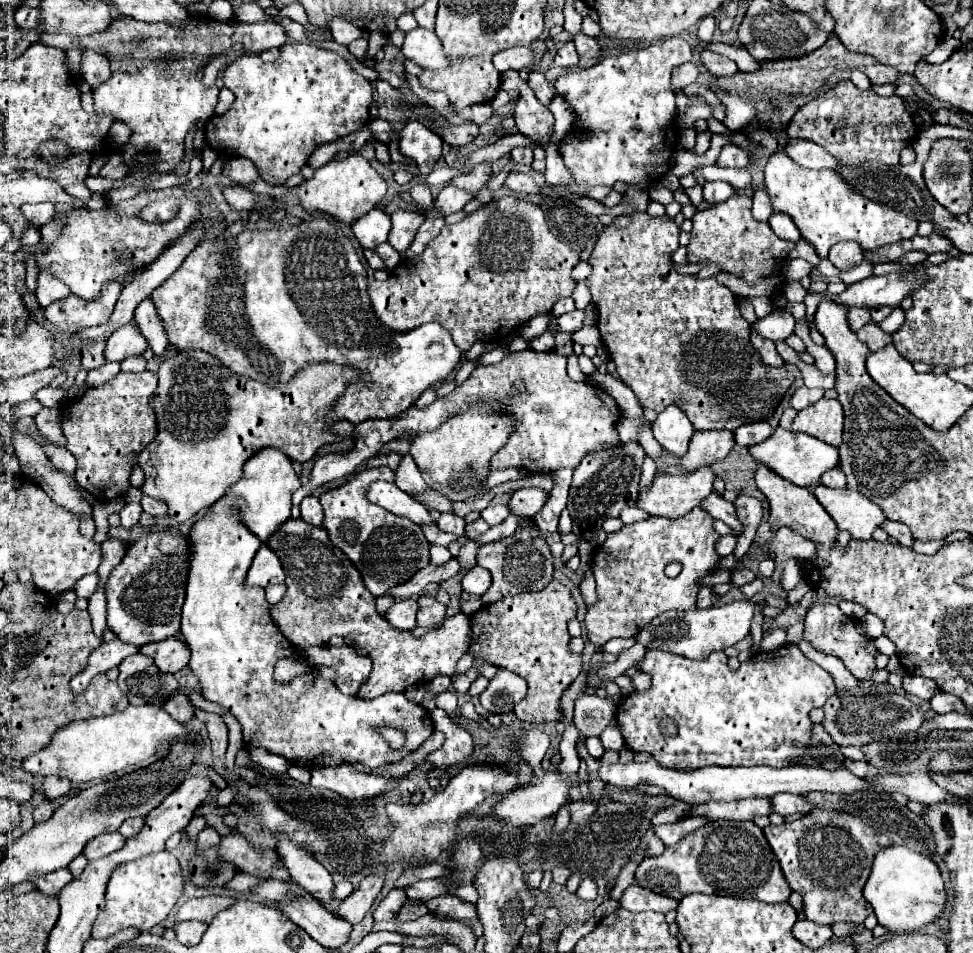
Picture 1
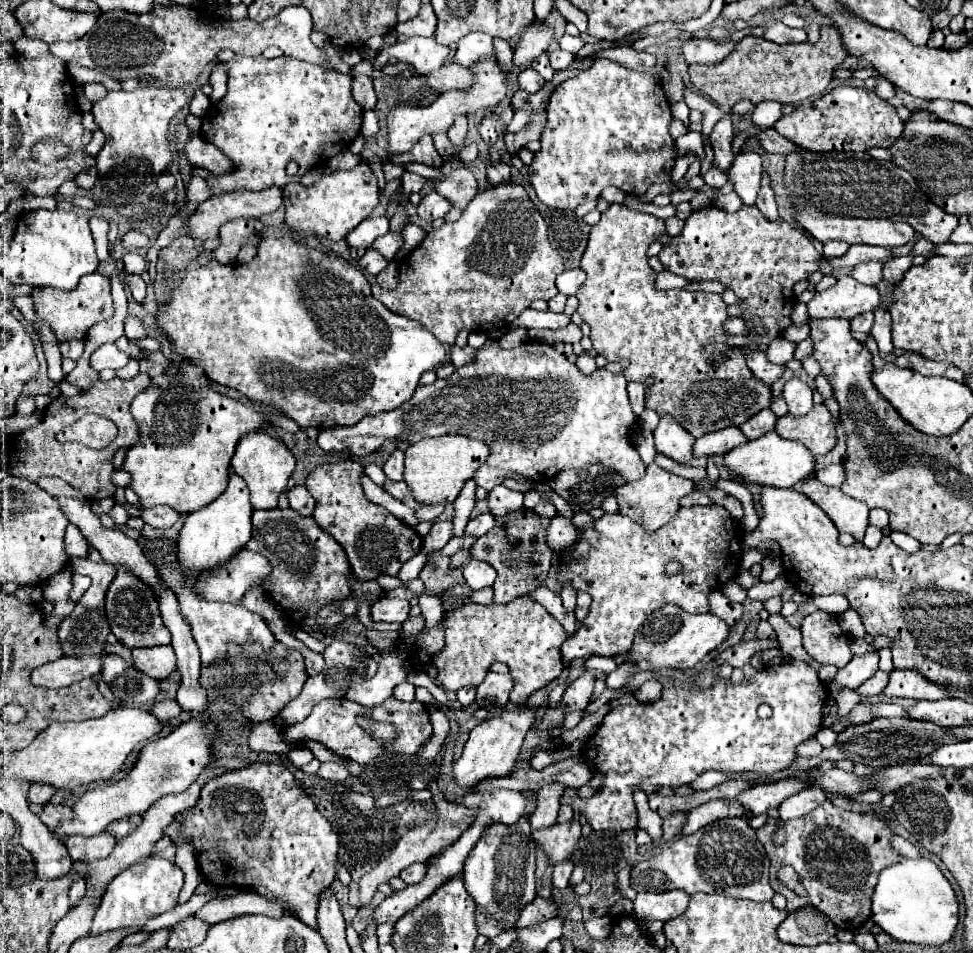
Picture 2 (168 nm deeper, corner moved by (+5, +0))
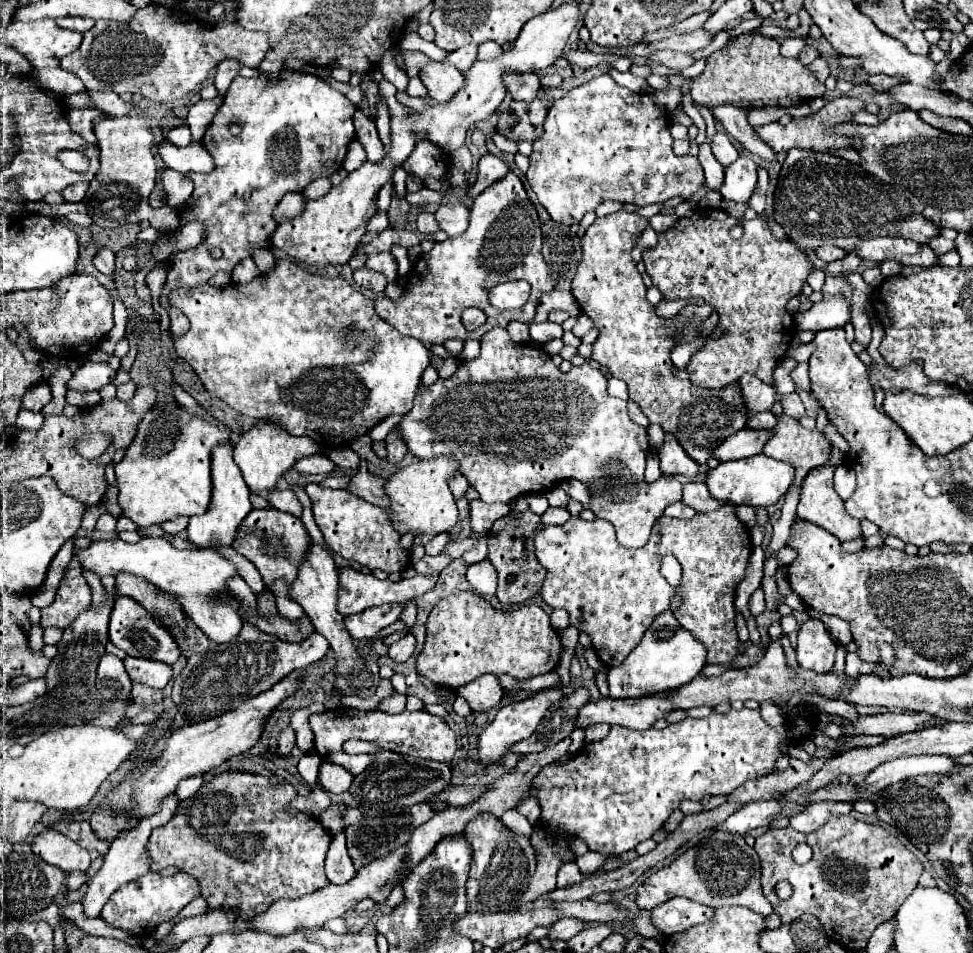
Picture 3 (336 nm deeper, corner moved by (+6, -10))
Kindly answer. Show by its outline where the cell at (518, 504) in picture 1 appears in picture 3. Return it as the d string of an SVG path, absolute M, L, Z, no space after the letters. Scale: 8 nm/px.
M482 500L470 502L470 528L478 534L486 534L490 526L510 512L510 504L486 504Z

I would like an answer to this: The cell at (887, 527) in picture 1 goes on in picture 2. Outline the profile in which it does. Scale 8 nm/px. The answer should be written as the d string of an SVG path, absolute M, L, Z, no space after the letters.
M871 510L869 514L869 522L885 532L889 532L889 514L885 510Z

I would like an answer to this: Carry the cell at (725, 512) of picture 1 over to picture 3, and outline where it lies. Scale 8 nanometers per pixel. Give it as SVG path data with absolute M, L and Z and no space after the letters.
M676 502L676 504L672 504L670 508L664 510L664 516L674 516L674 518L692 518L694 514L696 512L690 506L682 504L682 502Z

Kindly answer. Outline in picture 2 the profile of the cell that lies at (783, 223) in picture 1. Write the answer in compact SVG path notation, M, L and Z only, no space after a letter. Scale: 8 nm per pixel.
M763 174L761 190L759 190L759 198L757 198L757 204L755 204L755 206L763 212L763 216L767 216L767 220L779 220L775 196L773 196L773 190L771 190L769 176L767 176L767 174Z

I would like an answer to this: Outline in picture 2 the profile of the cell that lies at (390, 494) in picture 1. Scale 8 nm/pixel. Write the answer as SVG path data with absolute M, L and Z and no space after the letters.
M367 464L367 466L365 466L365 472L367 472L367 476L369 476L377 486L381 486L381 488L383 488L383 484L385 484L387 476L383 474L383 470L381 470L379 466L375 466L375 464Z

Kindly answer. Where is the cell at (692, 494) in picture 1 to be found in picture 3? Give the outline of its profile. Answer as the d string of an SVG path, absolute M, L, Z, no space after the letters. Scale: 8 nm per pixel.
M609 460L608 463L609 466L617 467L617 474L609 476L608 480L596 481L589 486L590 510L596 514L596 518L602 518L616 528L616 540L620 546L642 548L648 542L650 530L654 522L662 516L664 508L682 498L682 484L674 476L662 476L652 484L631 483L627 479L629 470L625 466L614 460Z

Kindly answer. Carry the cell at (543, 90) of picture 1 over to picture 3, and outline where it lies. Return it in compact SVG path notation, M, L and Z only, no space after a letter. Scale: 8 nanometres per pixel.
M506 74L504 82L514 100L532 100L540 90L540 80L536 74Z

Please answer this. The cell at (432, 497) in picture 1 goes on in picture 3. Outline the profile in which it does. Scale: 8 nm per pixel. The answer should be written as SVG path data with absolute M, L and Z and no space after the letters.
M360 468L352 476L352 480L348 482L346 490L352 492L354 496L374 504L374 506L380 506L380 508L388 508L390 506L390 500L388 500L386 492L384 492L384 478L370 474L366 468Z

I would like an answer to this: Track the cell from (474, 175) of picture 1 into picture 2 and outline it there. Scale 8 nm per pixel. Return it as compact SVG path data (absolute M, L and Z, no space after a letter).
M459 166L435 182L435 192L463 210L477 194L477 178L469 168Z

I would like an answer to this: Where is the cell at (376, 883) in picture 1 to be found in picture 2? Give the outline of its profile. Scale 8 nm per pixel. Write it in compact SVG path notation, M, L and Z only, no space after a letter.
M439 792L439 798L437 798L437 800L433 798L433 802L437 804L437 814L433 816L433 820L429 820L429 822L423 824L423 826L417 826L417 828L409 830L409 832L397 842L397 846L393 848L393 852L389 854L389 858L381 860L381 862L377 864L377 868L373 868L369 874L365 874L365 876L359 880L359 900L361 900L361 906L367 906L367 904L369 904L369 900L371 900L373 894L377 892L379 884L389 882L391 878L399 876L399 872L401 872L403 868L411 866L413 862L427 862L429 858L437 856L437 854L439 854L441 850L445 850L451 842L455 842L455 840L463 834L463 830L467 830L467 826L471 824L471 818L473 818L473 810L471 810L471 808L465 808L465 806L461 806L461 804L447 802L441 792Z

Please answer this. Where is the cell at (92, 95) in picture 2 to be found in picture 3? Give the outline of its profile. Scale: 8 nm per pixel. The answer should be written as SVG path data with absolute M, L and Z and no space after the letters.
M72 108L72 110L68 110L66 120L74 132L78 132L84 140L90 142L90 130L94 132L94 120L98 116L102 116L102 112L98 108L84 108L84 110Z

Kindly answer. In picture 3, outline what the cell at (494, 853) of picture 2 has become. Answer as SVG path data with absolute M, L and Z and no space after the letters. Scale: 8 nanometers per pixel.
M490 814L474 818L474 822L466 826L466 838L474 848L472 868L466 882L468 906L482 906L490 912L508 912L518 902L522 892L526 892L530 876L536 868L536 856L530 840L506 830L502 820Z

